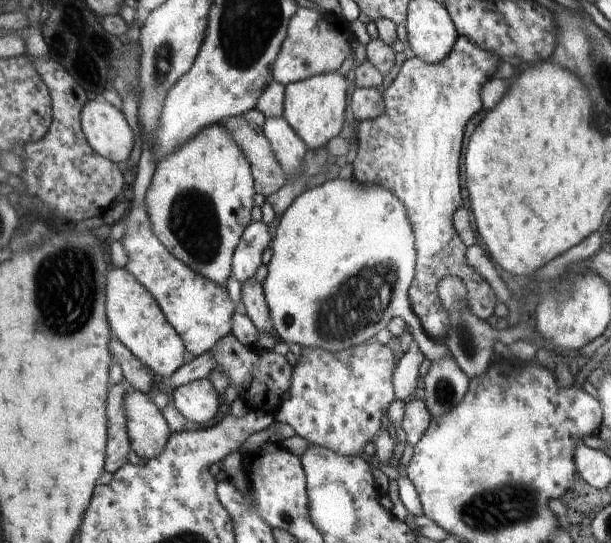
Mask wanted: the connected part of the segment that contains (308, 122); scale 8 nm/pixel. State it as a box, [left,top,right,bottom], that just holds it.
[283,71,346,152]

